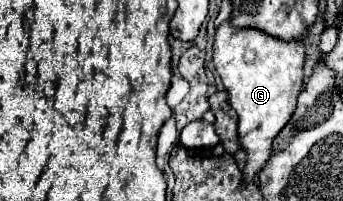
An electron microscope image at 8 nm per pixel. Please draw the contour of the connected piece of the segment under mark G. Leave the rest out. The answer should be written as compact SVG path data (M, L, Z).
M222 22L214 38L214 68L228 94L230 108L238 114L238 142L246 152L242 184L250 184L256 172L270 158L272 140L290 120L296 98L302 90L304 44L282 42L258 30L238 30L230 22Z

